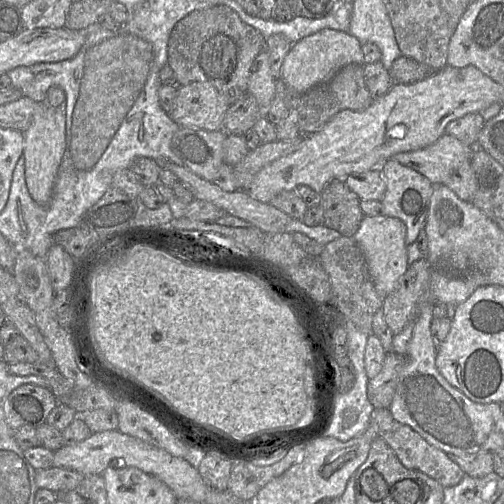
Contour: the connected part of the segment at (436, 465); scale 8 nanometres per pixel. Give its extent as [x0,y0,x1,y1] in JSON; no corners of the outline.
[371,408,465,488]

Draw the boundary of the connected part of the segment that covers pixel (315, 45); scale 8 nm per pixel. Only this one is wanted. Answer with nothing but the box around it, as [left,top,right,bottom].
[280,29,364,95]

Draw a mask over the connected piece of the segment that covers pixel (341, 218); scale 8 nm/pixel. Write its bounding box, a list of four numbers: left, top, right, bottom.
[321,178,365,237]

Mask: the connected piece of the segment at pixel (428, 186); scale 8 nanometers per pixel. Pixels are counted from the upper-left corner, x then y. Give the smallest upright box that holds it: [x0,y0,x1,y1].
[379,159,434,246]

